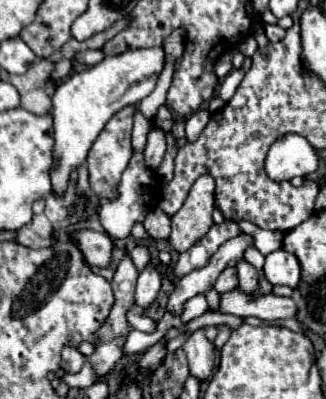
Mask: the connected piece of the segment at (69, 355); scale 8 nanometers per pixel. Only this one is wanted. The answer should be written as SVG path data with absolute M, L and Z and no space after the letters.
M65 345L65 349L61 351L61 367L67 373L77 373L85 363L85 357L79 353L79 349L73 349L71 345Z

